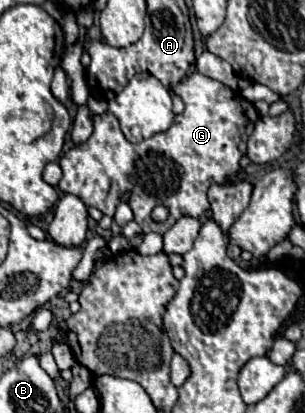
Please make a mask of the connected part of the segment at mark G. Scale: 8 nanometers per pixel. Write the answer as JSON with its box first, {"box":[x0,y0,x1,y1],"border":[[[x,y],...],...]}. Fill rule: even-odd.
{"box":[58,73,260,235],"border":[[[202,73],[188,75],[174,91],[186,103],[184,113],[176,115],[168,131],[136,145],[126,141],[112,113],[96,115],[92,137],[84,145],[72,147],[60,159],[64,173],[58,185],[60,191],[78,195],[88,207],[96,207],[108,217],[116,211],[122,193],[130,193],[130,209],[144,233],[156,229],[156,233],[164,235],[182,215],[204,217],[208,211],[206,193],[210,185],[228,185],[240,173],[240,159],[246,155],[246,141],[260,113],[240,93],[234,93]],[[158,205],[170,211],[168,219],[162,223],[154,223],[150,217],[152,209]]]}

